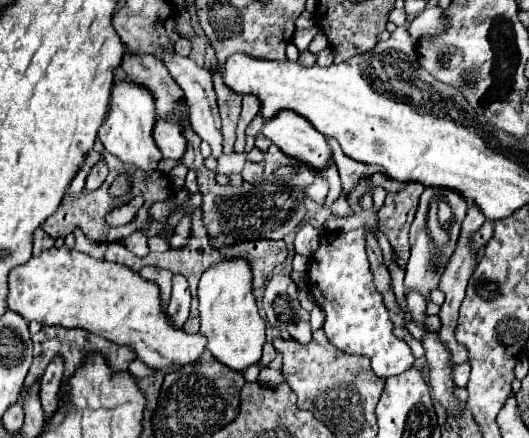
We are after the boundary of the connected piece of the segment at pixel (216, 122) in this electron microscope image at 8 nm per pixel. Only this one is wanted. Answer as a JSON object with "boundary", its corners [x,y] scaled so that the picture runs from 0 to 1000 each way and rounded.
{"boundary":[[[306,116],[306,144],[321,162],[325,180],[344,199],[352,217],[352,235],[359,244],[359,281],[367,299],[382,313],[382,322],[397,326],[401,354],[416,358],[420,354],[420,304],[416,304],[416,263],[412,263],[412,240],[408,240],[408,212],[401,194],[401,167],[386,153],[374,153],[359,130],[340,130],[325,116]]]}

